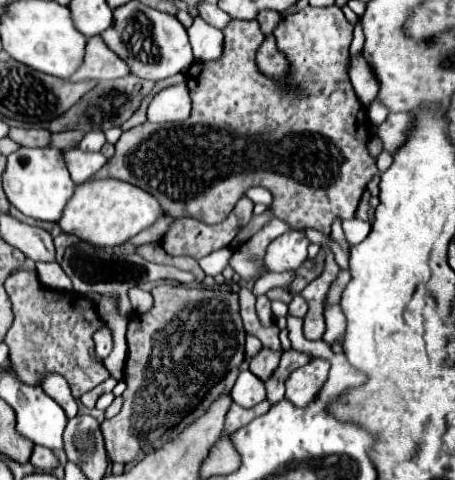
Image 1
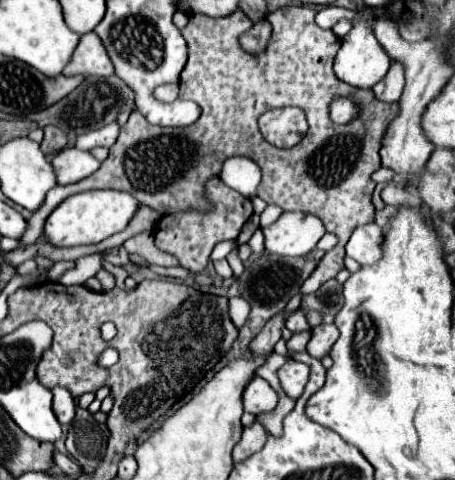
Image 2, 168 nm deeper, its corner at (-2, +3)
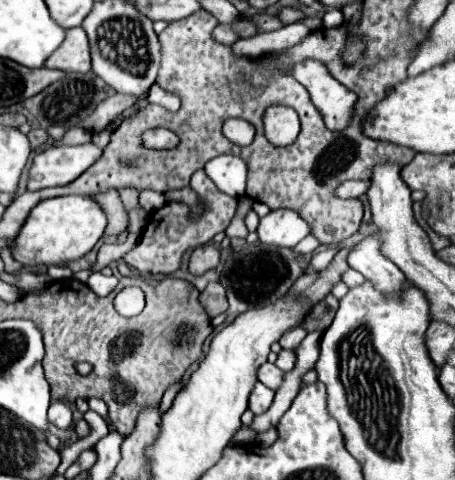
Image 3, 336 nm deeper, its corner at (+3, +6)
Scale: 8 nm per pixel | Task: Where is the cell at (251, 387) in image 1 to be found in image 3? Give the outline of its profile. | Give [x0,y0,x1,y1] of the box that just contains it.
[250,384,274,416]

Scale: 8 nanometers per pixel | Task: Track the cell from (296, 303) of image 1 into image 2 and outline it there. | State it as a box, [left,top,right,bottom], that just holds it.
[285,307,309,331]

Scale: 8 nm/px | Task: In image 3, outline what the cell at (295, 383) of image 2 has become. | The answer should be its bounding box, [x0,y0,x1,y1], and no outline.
[258,362,284,390]

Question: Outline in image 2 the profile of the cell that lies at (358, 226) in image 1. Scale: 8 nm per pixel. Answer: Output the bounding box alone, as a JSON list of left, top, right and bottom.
[347,223,383,265]

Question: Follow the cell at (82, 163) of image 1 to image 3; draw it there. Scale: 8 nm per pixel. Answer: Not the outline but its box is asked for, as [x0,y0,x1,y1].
[26,142,102,190]

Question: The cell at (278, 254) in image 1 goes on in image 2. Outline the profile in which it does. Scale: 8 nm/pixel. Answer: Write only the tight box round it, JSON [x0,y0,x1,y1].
[263,213,325,257]

